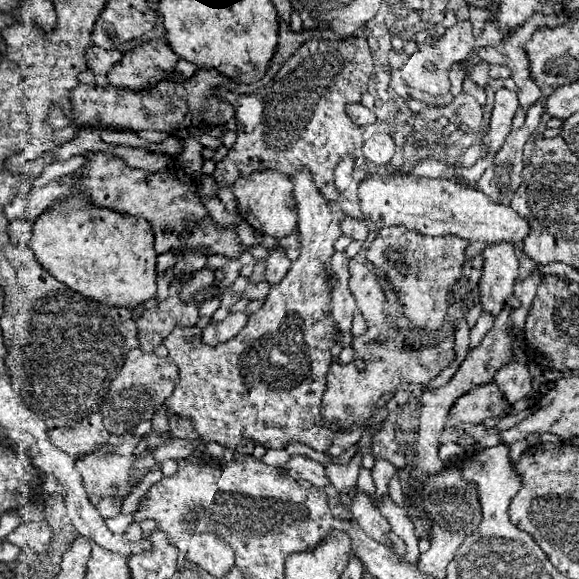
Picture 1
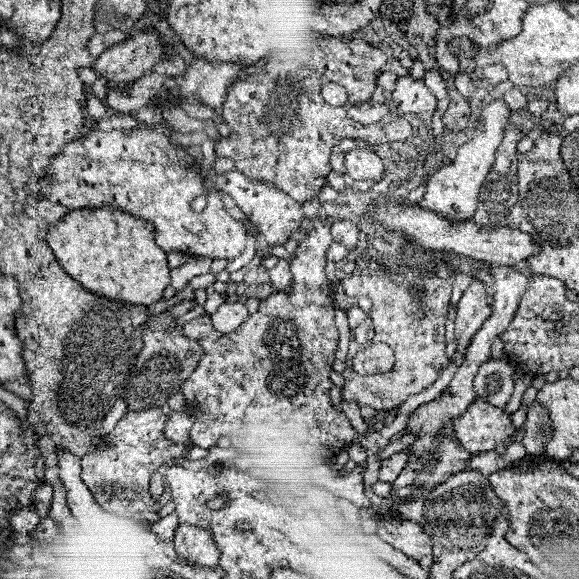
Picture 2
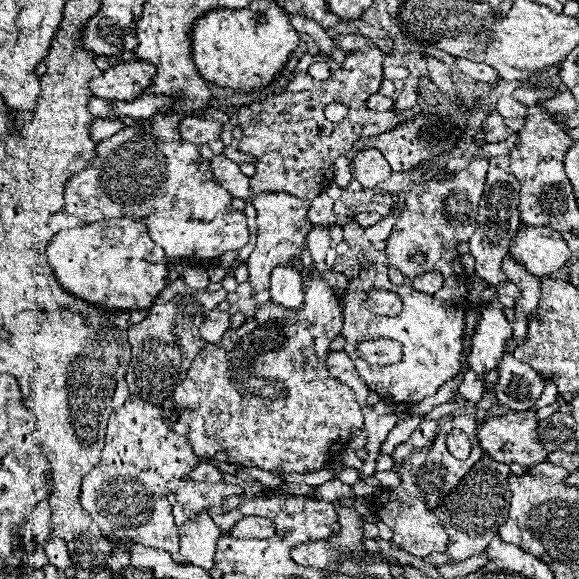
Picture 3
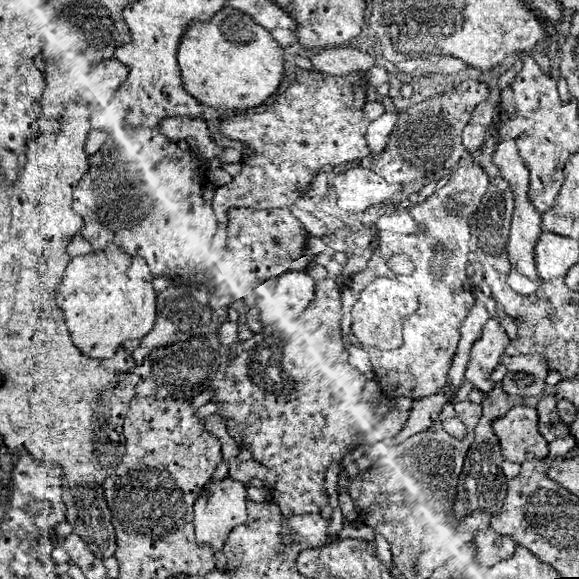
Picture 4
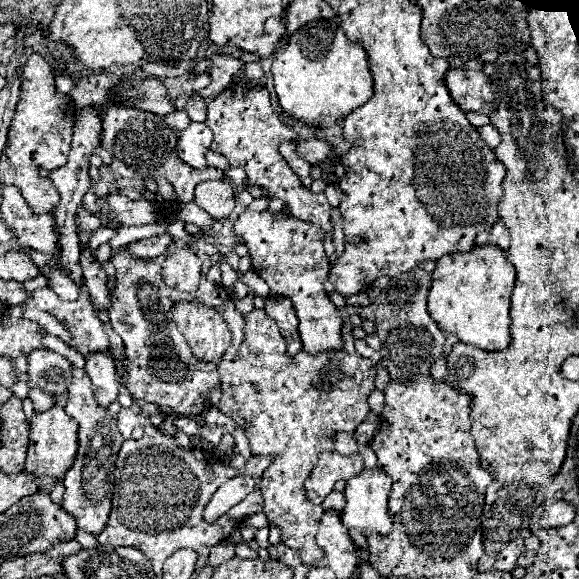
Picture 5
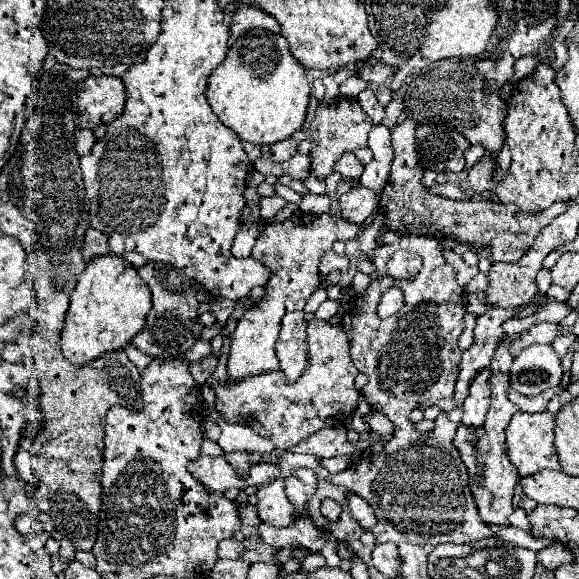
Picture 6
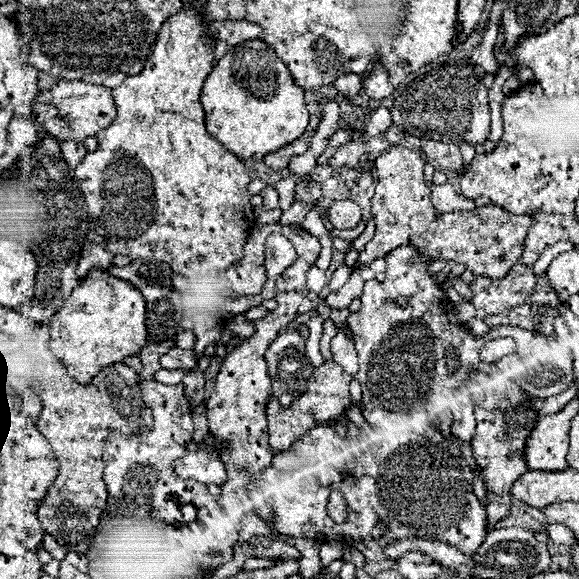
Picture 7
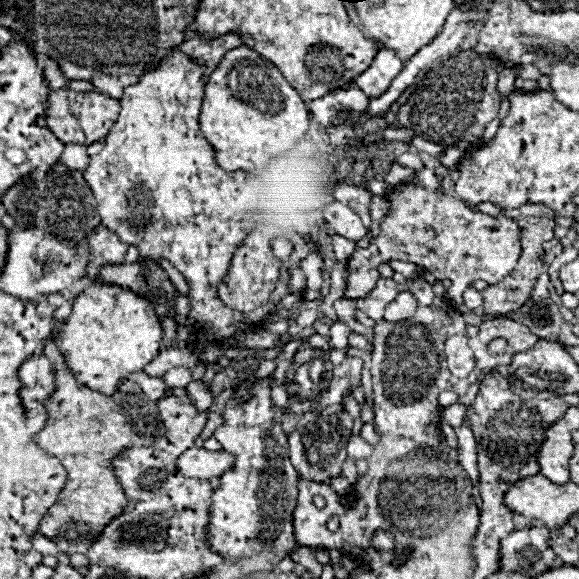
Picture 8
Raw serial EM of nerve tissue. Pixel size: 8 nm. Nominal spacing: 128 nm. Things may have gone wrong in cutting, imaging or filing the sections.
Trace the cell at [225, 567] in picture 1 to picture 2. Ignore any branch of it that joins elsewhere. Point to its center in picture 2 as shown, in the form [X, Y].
[194, 544]

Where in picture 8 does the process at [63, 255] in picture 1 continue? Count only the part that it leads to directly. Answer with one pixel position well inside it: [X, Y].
[110, 332]

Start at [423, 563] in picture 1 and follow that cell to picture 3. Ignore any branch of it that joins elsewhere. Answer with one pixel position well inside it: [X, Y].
[480, 505]

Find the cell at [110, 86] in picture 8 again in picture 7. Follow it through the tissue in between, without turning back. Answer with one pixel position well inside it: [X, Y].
[112, 81]

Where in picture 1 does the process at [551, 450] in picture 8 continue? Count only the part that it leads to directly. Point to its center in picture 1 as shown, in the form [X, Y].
[473, 409]

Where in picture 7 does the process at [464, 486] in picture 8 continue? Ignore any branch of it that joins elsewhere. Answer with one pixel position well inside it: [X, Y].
[421, 491]

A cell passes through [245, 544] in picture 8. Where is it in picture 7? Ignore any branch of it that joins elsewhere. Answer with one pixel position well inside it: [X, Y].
[238, 412]

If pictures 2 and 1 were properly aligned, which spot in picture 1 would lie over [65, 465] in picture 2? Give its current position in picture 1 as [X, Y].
[59, 471]

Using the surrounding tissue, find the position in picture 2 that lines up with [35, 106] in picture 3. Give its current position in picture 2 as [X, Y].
[37, 91]

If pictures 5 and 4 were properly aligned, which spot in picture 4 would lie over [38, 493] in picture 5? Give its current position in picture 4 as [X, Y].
[538, 483]

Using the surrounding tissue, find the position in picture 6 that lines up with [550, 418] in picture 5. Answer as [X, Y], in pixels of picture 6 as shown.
[28, 418]

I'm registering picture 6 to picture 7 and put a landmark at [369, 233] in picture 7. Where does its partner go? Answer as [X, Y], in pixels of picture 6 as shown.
[374, 230]

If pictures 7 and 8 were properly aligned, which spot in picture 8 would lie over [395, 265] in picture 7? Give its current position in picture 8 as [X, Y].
[401, 260]

